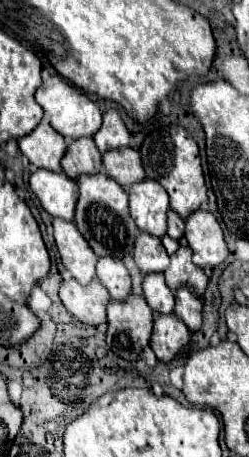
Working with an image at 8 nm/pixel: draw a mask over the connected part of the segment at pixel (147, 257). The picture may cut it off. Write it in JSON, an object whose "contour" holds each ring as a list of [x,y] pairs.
{"contour":[[[141,231],[139,237],[135,239],[133,257],[135,257],[135,263],[143,275],[163,273],[169,265],[169,255],[167,255],[165,247],[161,245],[161,239],[153,237],[145,231]]]}

